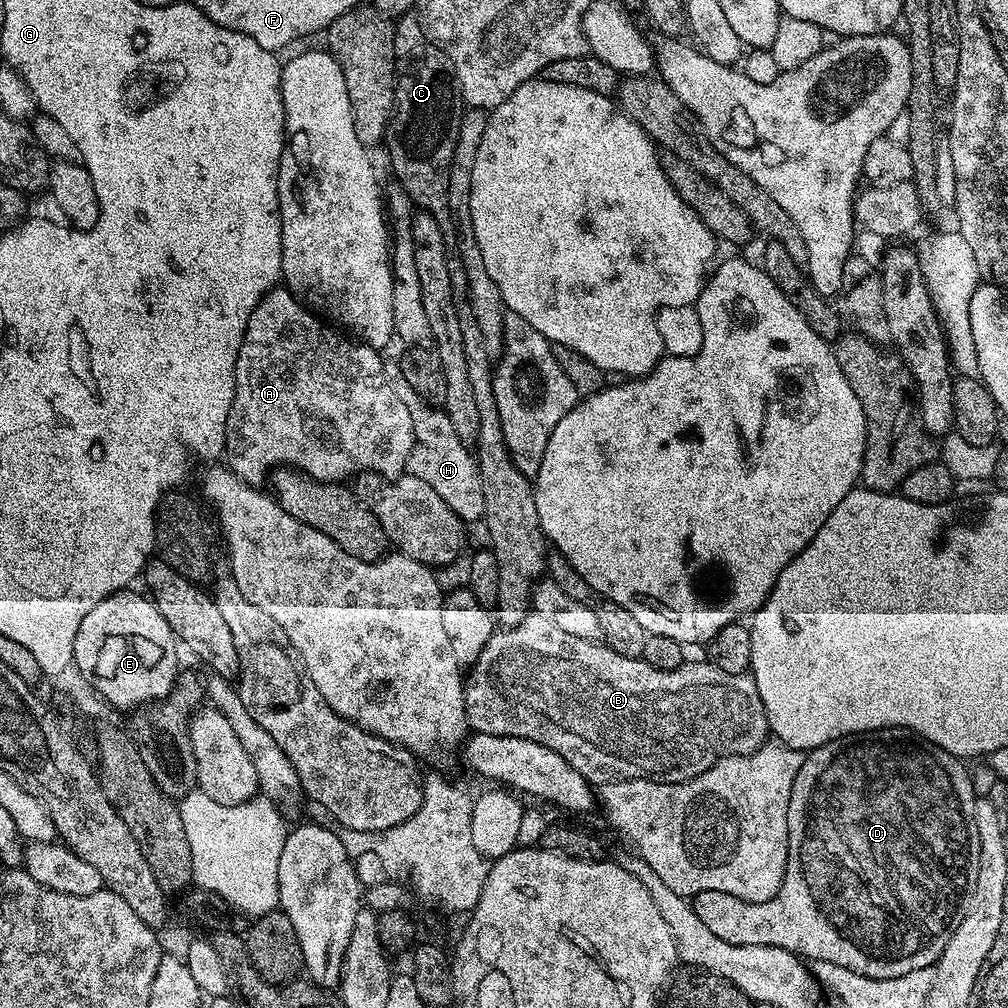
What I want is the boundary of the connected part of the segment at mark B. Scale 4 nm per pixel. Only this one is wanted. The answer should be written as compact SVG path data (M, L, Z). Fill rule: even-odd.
M526 614L516 624L497 627L492 633L490 642L486 642L482 654L478 656L475 664L471 665L472 680L470 676L464 686L464 709L468 715L468 726L473 733L508 735L542 743L550 750L557 751L593 786L614 784L617 780L658 780L662 784L681 784L710 770L710 766L714 766L720 760L758 751L770 736L768 719L751 675L726 674L726 670L718 670L718 666L700 660L694 661L693 664L692 661L685 662L682 666L678 666L678 670L658 670L639 656L626 658L608 647L607 643L574 638L574 634L564 633L559 626L554 626L547 618Z

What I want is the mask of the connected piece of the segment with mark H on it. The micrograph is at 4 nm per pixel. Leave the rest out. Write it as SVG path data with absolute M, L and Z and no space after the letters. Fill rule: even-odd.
M385 359L384 369L387 380L394 389L394 394L401 400L401 403L404 403L414 425L414 446L408 455L407 473L433 487L441 495L442 500L458 514L460 520L468 524L474 520L481 521L484 517L485 502L479 468L471 449L458 438L454 424L450 422L449 416L443 412L443 409L423 400L410 386L410 382L401 372L397 359Z

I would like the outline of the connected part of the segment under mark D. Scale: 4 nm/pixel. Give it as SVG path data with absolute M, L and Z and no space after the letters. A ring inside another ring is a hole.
M906 728L854 732L851 736L843 736L811 749L805 755L802 770L798 770L798 778L794 778L794 790L790 790L788 857L784 881L778 894L774 894L774 898L766 902L755 904L742 898L734 898L734 894L698 893L690 900L694 914L698 914L698 919L717 938L722 938L722 942L734 942L734 946L774 946L792 952L808 962L821 960L834 966L846 966L846 970L854 970L854 974L862 974L866 978L902 978L910 974L910 970L933 967L940 959L942 950L946 950L946 942L950 942L954 930L958 930L962 918L966 918L966 910L974 894L974 882L978 882L978 834L970 830L978 796L973 791L973 777L960 764L963 763L957 757Z

